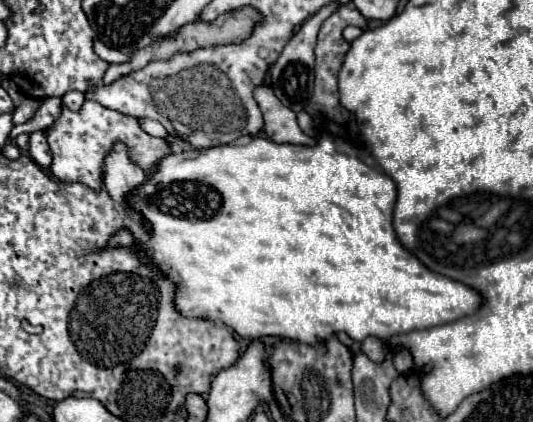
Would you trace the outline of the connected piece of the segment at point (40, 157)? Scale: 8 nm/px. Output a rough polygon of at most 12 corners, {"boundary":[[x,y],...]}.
{"boundary":[[33,132],[29,156],[47,170],[51,150],[43,132]]}

